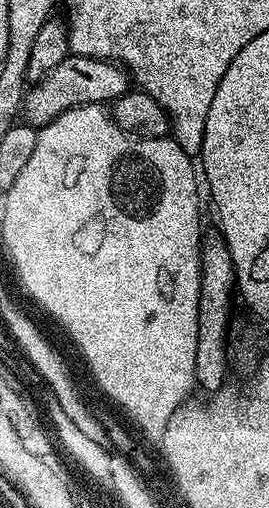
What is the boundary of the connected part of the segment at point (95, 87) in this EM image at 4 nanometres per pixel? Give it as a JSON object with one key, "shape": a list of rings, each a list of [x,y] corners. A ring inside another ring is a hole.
{"shape":[[[69,53],[68,58],[62,60],[62,64],[58,64],[58,68],[54,68],[54,72],[46,75],[41,82],[31,83],[27,87],[22,107],[22,118],[27,125],[39,128],[50,124],[58,116],[62,116],[62,112],[75,106],[111,104],[123,94],[127,94],[129,89],[130,75],[119,62],[107,62],[105,58],[87,58],[81,54]]]}

